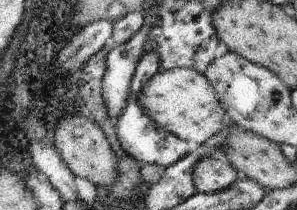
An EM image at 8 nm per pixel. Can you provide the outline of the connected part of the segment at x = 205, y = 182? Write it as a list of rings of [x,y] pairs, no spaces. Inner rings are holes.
[[[222,150],[216,151],[212,157],[198,161],[192,169],[192,179],[198,194],[224,191],[240,177],[240,173]]]

